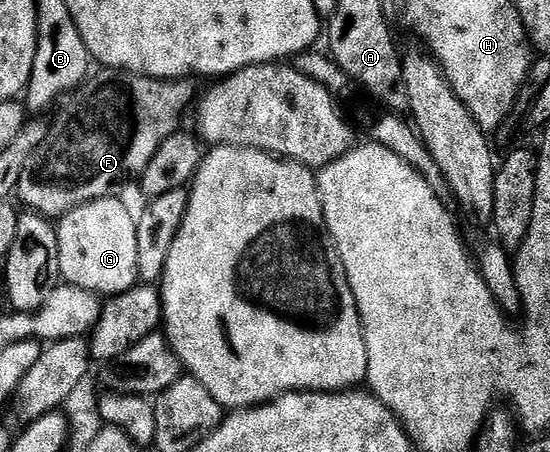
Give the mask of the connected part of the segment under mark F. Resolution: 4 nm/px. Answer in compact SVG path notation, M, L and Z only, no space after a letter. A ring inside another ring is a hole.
M110 69L100 70L100 75L92 74L90 78L78 90L70 96L71 104L64 109L59 115L59 120L53 123L48 130L45 141L41 141L41 145L37 149L37 153L33 153L33 157L29 157L29 165L25 165L25 173L21 173L21 181L19 182L19 190L17 199L20 204L28 212L35 212L38 215L44 215L51 221L58 221L63 218L65 213L69 213L73 209L77 209L86 203L92 203L98 199L109 199L120 194L122 187L127 187L131 182L138 180L145 173L145 169L149 165L149 161L153 161L153 157L157 153L157 149L161 149L161 145L169 137L173 137L176 131L180 130L183 114L192 110L193 104L197 99L197 91L195 95L195 87L190 78L173 79L164 81L161 79L151 79L148 75L132 75L130 71L113 71Z

